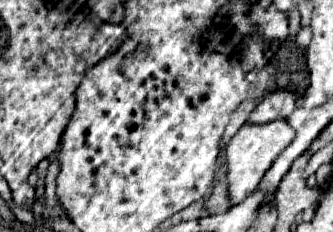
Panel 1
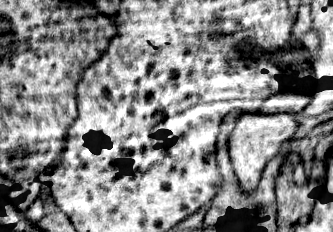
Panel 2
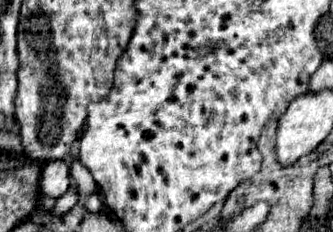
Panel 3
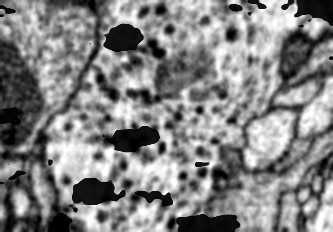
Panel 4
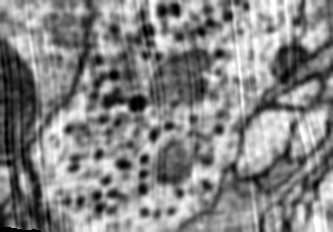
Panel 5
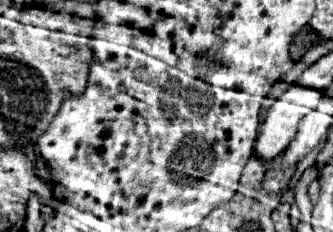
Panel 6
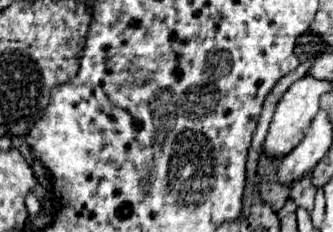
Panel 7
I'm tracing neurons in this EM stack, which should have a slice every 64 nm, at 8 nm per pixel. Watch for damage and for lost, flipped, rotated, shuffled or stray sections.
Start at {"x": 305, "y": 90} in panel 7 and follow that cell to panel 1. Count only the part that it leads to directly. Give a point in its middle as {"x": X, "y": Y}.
{"x": 253, "y": 152}

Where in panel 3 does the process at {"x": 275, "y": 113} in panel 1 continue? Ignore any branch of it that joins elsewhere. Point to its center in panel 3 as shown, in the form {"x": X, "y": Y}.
{"x": 332, "y": 76}

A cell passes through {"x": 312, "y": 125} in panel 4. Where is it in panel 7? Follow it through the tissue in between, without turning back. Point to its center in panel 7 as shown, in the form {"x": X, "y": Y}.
{"x": 302, "y": 160}

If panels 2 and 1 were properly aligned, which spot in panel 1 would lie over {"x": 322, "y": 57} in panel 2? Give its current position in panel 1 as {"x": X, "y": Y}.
{"x": 321, "y": 50}

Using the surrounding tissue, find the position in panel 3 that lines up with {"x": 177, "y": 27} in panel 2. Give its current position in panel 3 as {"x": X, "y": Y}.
{"x": 208, "y": 7}

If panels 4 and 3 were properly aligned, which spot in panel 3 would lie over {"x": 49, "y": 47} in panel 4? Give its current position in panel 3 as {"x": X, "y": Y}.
{"x": 83, "y": 24}

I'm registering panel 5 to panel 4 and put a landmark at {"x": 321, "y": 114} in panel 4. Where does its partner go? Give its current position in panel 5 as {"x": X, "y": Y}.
{"x": 316, "y": 122}

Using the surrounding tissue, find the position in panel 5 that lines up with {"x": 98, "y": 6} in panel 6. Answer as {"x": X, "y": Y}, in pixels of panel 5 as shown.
{"x": 86, "y": 4}

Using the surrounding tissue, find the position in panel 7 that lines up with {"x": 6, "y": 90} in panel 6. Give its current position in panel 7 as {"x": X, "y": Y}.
{"x": 2, "y": 88}

